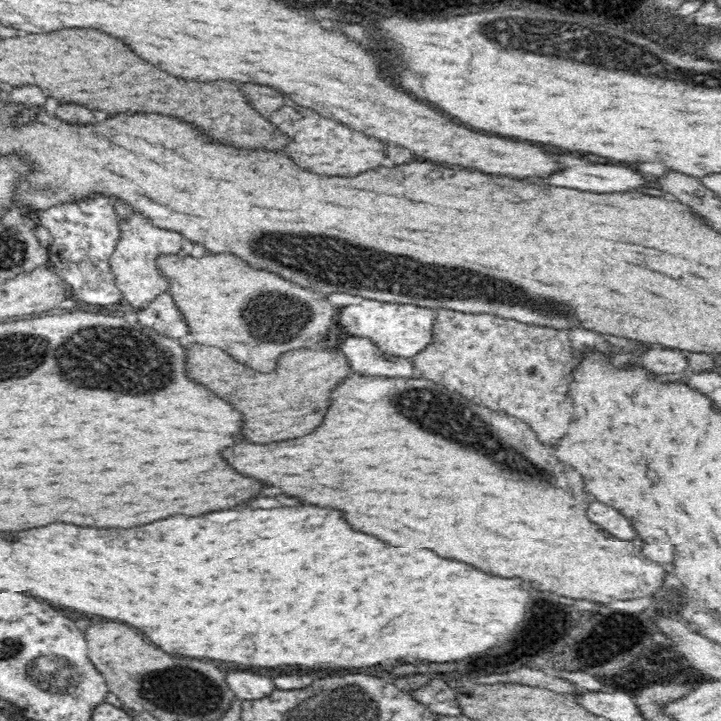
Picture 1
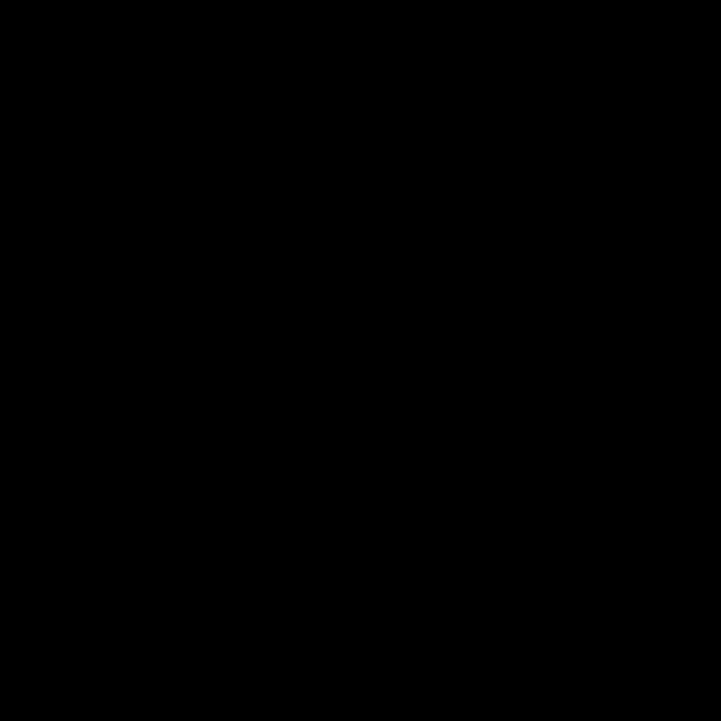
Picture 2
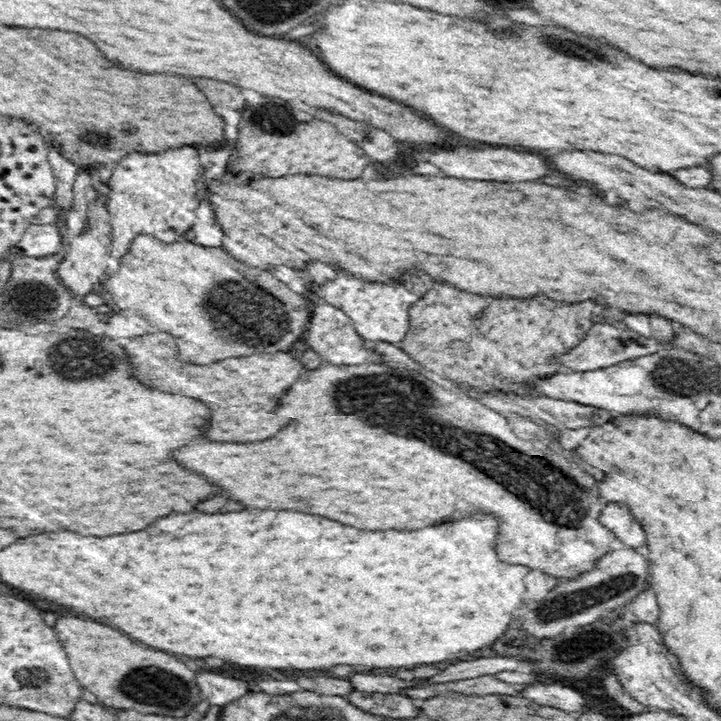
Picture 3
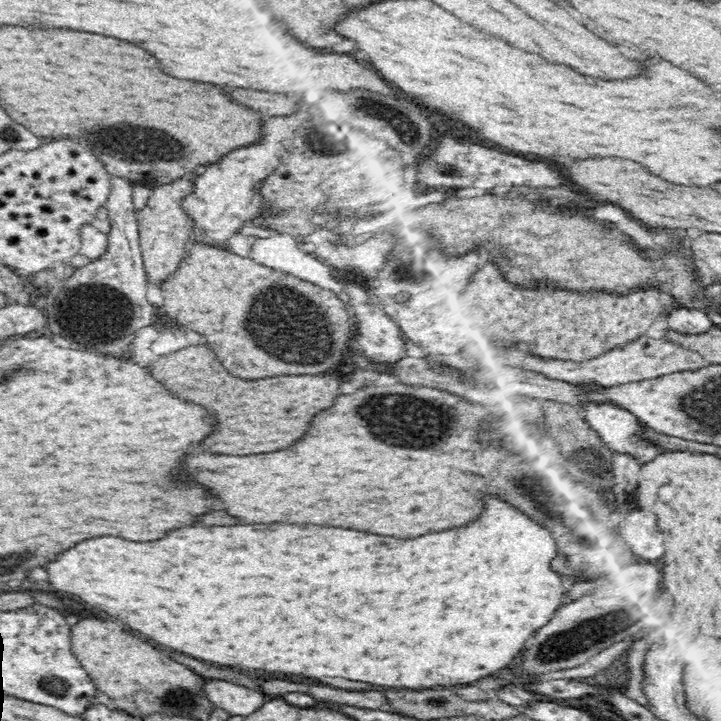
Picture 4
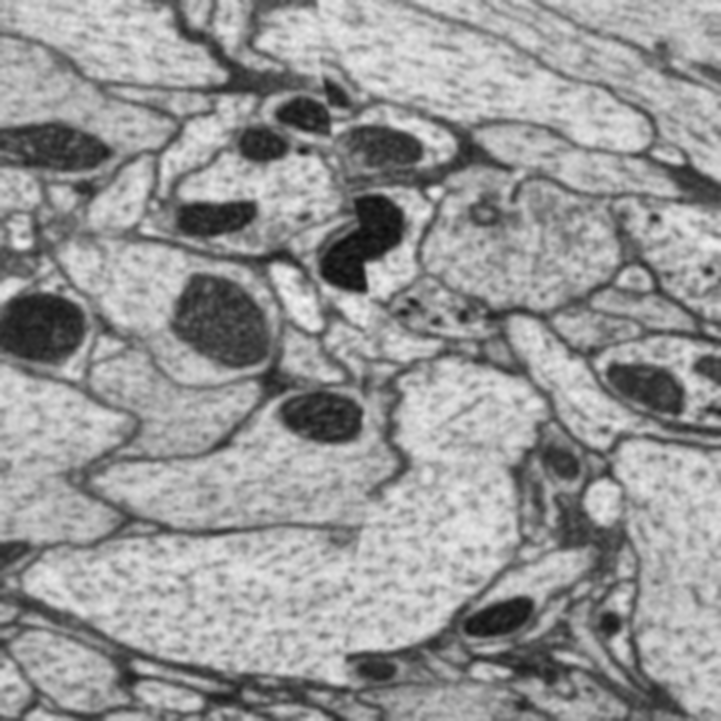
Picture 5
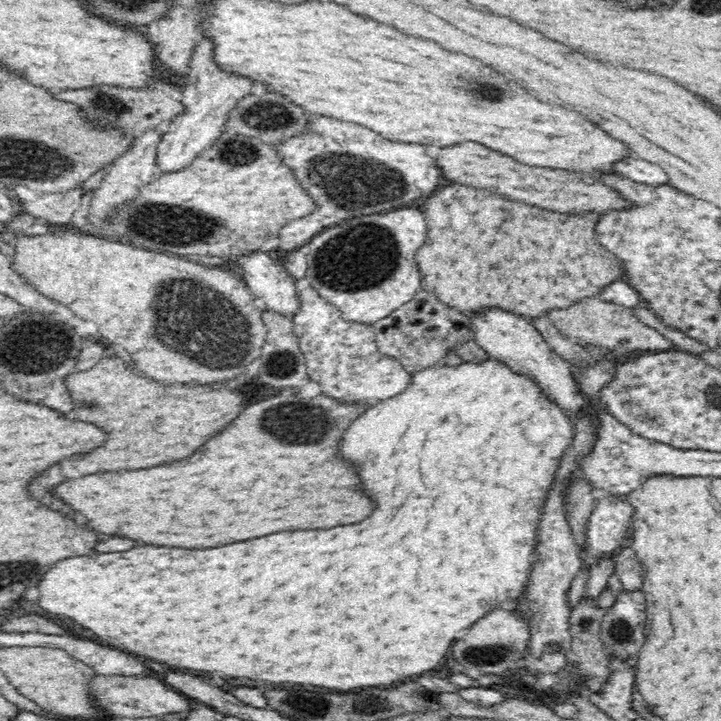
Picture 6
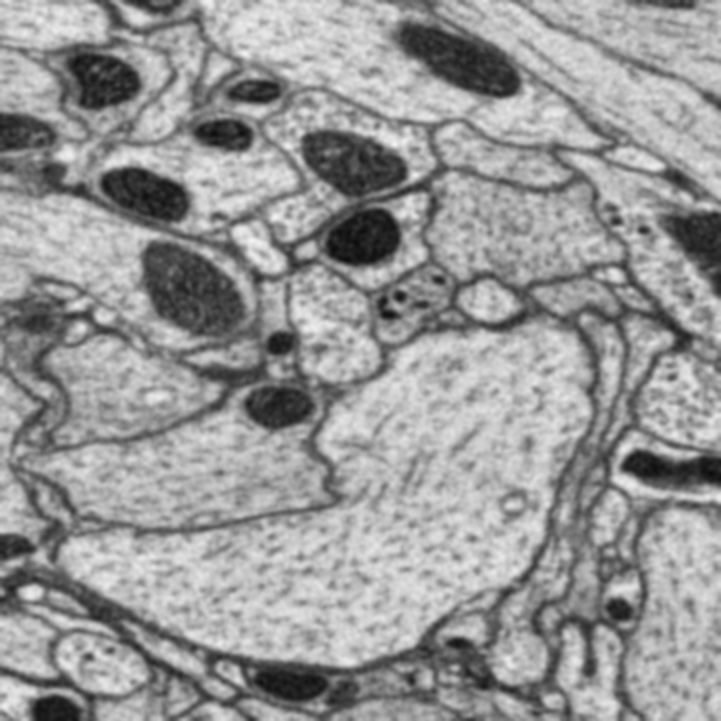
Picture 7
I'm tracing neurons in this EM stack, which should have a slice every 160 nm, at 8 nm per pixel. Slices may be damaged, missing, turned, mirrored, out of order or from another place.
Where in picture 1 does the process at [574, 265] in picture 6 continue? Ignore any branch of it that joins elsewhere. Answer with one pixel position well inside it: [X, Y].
[525, 371]

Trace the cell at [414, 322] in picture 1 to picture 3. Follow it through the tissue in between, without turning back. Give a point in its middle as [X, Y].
[379, 311]

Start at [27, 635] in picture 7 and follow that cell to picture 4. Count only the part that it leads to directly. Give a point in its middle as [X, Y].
[136, 676]

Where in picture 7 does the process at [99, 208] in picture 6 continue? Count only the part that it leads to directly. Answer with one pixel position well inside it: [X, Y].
[187, 51]

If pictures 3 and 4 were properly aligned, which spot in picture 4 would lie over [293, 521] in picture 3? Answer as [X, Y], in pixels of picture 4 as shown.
[328, 534]

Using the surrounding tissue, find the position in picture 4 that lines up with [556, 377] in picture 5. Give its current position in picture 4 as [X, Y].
[598, 403]

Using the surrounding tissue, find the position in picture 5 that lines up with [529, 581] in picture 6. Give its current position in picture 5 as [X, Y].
[523, 554]

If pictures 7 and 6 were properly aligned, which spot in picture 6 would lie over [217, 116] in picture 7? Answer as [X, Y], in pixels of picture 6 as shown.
[206, 139]

